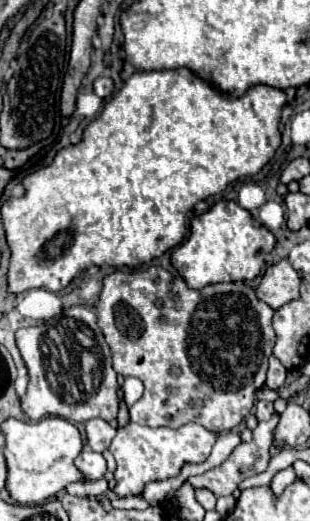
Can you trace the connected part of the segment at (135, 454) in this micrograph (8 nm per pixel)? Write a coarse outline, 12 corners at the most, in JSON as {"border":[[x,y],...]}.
{"border":[[128,421],[110,445],[114,493],[140,495],[208,459],[218,433]]}

